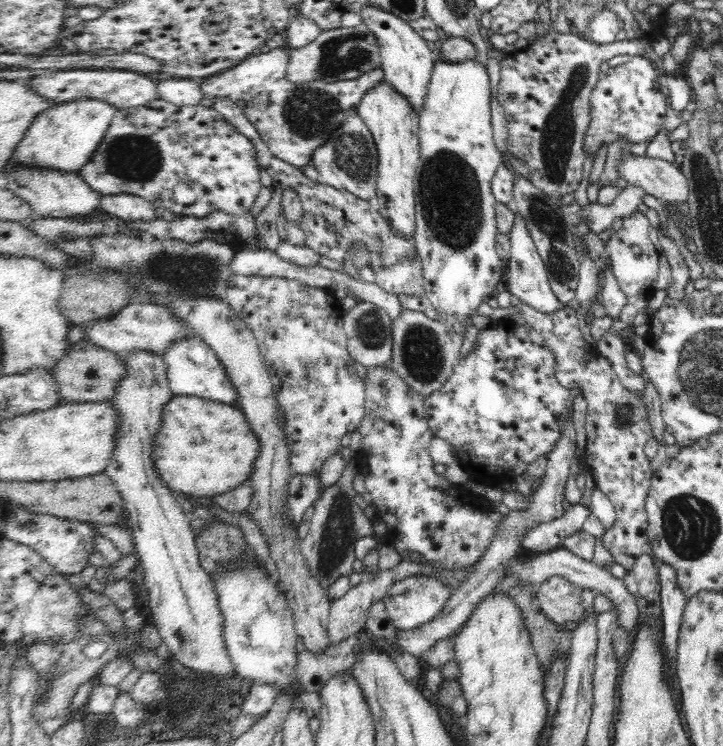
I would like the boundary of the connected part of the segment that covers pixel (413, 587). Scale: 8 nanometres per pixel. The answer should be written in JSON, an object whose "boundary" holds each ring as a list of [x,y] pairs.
{"boundary":[[[406,575],[404,578],[391,582],[382,601],[399,632],[413,630],[430,622],[429,620],[438,614],[443,602],[446,602],[449,597],[451,589],[432,575]]]}

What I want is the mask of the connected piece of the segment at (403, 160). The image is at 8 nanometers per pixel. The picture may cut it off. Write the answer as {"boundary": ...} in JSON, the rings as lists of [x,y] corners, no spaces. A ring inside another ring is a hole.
{"boundary":[[[386,79],[365,90],[357,104],[358,115],[370,131],[378,148],[379,213],[400,237],[412,240],[415,227],[415,168],[419,163],[419,110],[412,107],[406,95],[396,91]]]}

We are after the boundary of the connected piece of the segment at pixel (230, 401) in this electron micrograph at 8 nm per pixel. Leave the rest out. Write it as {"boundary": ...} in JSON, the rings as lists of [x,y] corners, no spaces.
{"boundary":[[[191,336],[170,342],[170,346],[164,350],[163,362],[166,366],[169,388],[173,395],[192,395],[233,407],[236,404],[236,391],[230,385],[226,371],[222,369],[222,363],[218,361],[210,347],[200,341],[200,338]]]}

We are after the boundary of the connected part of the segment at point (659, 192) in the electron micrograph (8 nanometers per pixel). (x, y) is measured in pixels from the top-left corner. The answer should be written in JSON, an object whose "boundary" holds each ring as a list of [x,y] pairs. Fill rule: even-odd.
{"boundary":[[[624,153],[615,165],[615,172],[618,179],[642,188],[645,194],[659,200],[687,200],[689,188],[682,170],[660,158]]]}

